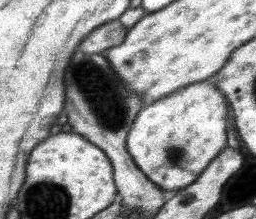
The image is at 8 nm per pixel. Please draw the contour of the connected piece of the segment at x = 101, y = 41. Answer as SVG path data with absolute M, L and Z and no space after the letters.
M110 21L107 24L100 25L99 29L95 29L93 33L85 37L81 45L78 45L78 49L87 55L101 53L101 51L121 44L127 35L129 35L128 27L119 21Z

